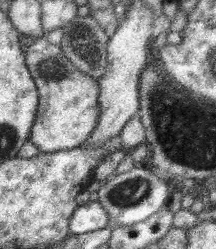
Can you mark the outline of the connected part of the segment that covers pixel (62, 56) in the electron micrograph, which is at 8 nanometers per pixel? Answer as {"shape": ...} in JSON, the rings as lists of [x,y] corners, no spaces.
{"shape":[[[46,37],[36,39],[27,53],[27,61],[41,91],[41,111],[30,140],[46,153],[82,146],[99,124],[98,117],[101,117],[101,86],[97,79],[78,69],[66,56],[63,45],[54,45]]]}

